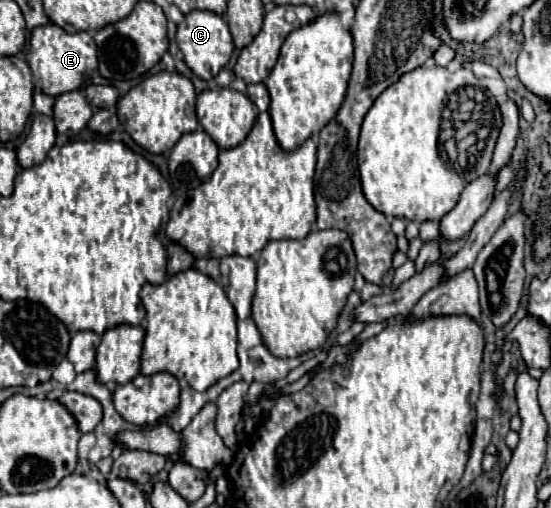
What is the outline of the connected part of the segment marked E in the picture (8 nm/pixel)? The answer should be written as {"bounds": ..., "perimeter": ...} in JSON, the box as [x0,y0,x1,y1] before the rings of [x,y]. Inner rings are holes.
{"bounds":[28,24,98,96],"perimeter":[[[56,24],[40,26],[30,36],[30,52],[28,52],[28,64],[34,74],[36,86],[48,94],[48,96],[60,96],[68,90],[78,90],[84,84],[90,82],[92,72],[98,68],[96,58],[96,44],[92,40],[92,34],[78,32],[68,34]]]}

